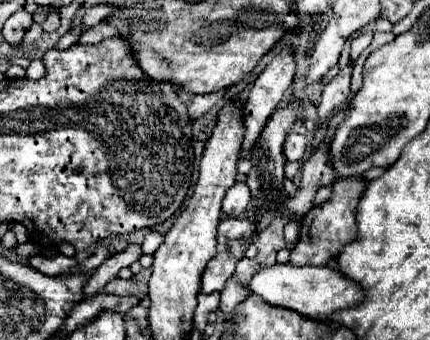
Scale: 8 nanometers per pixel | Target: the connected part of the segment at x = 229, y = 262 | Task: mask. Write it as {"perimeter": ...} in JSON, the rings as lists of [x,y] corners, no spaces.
{"perimeter":[[[223,219],[217,227],[217,255],[207,263],[201,275],[201,293],[221,291],[235,263],[243,257],[255,237],[255,225],[247,219]]]}

